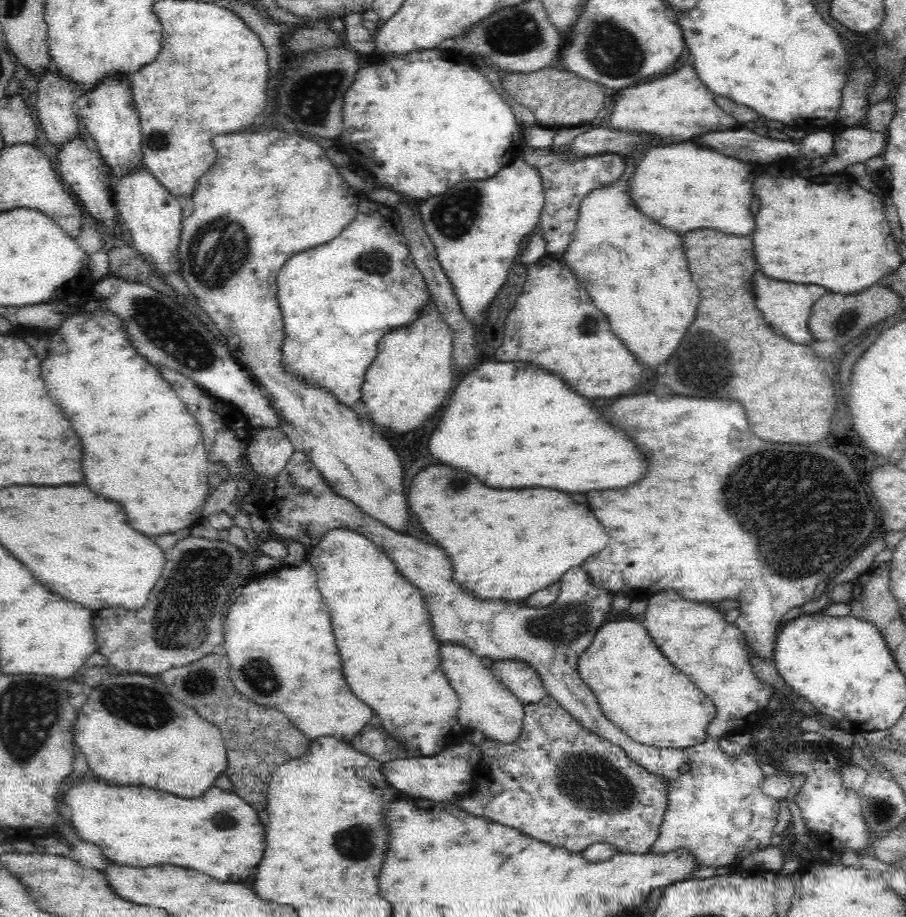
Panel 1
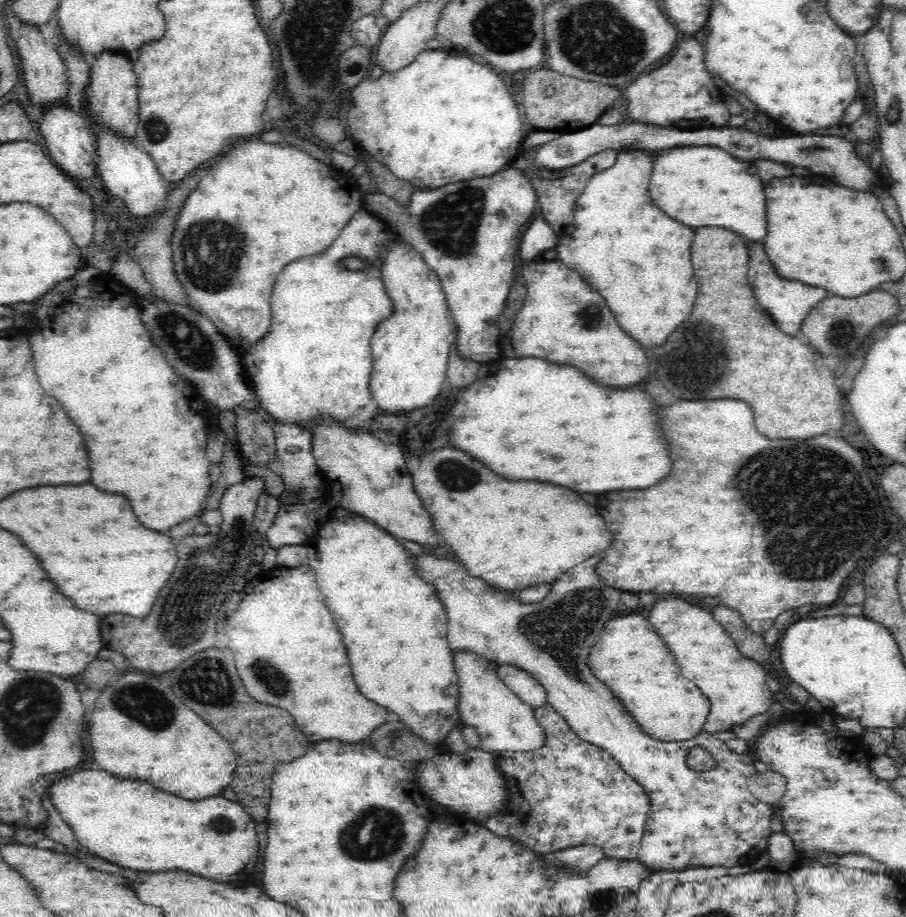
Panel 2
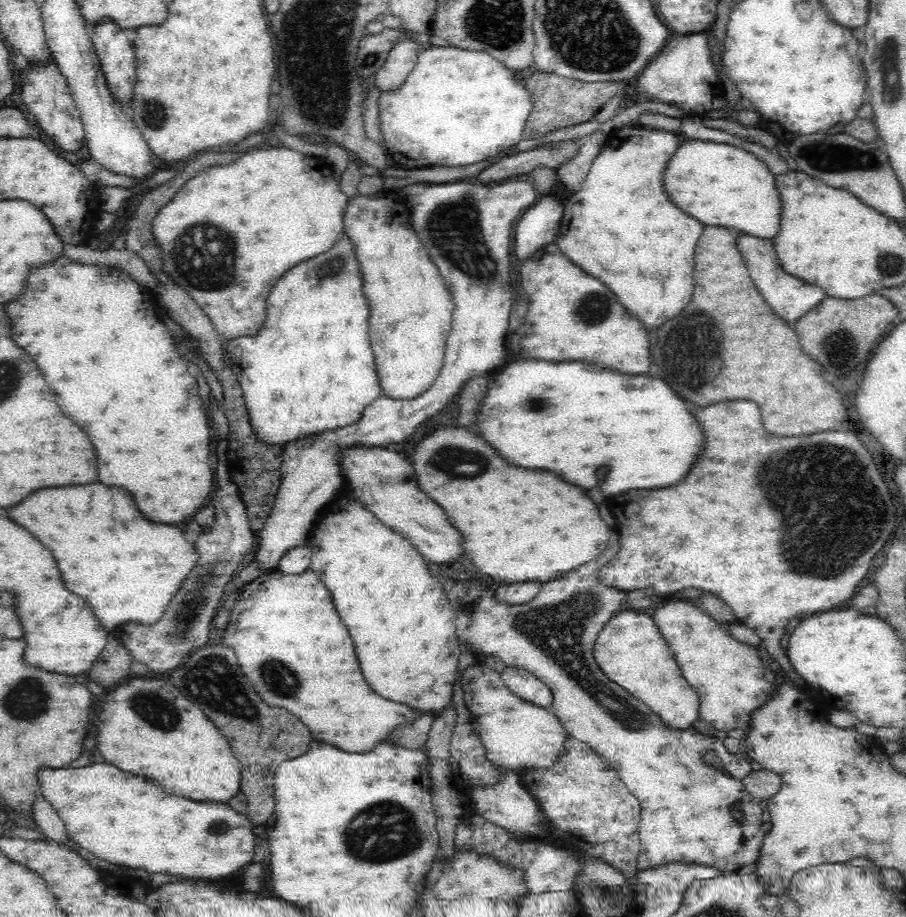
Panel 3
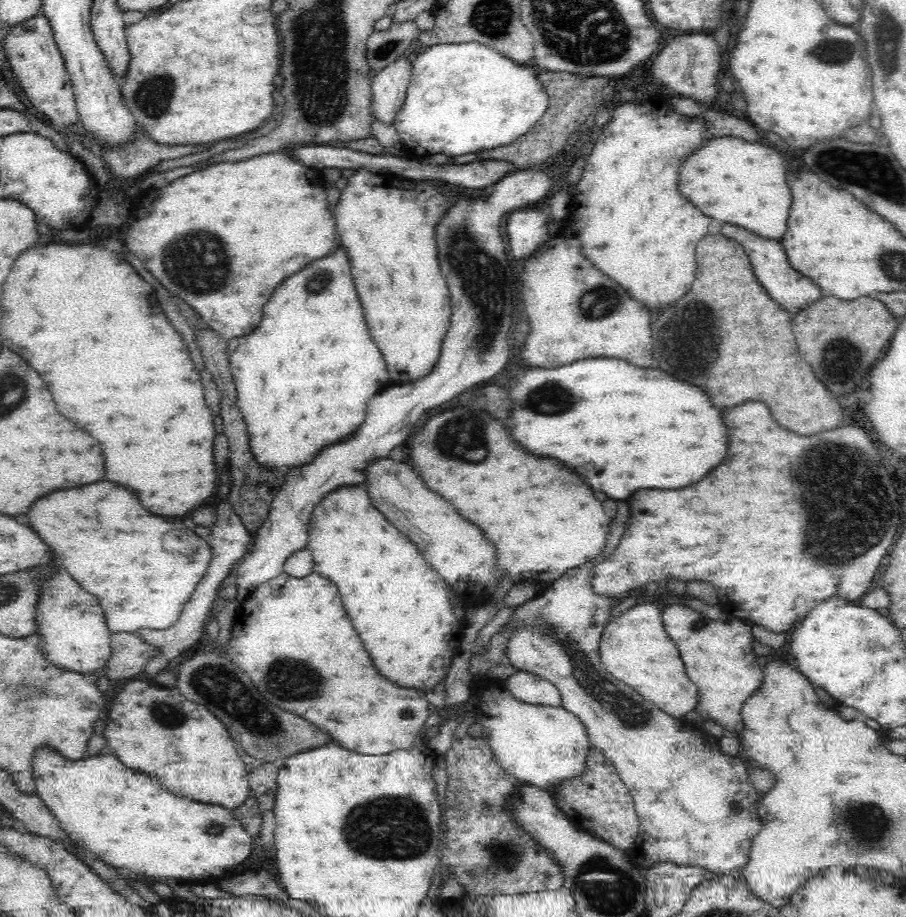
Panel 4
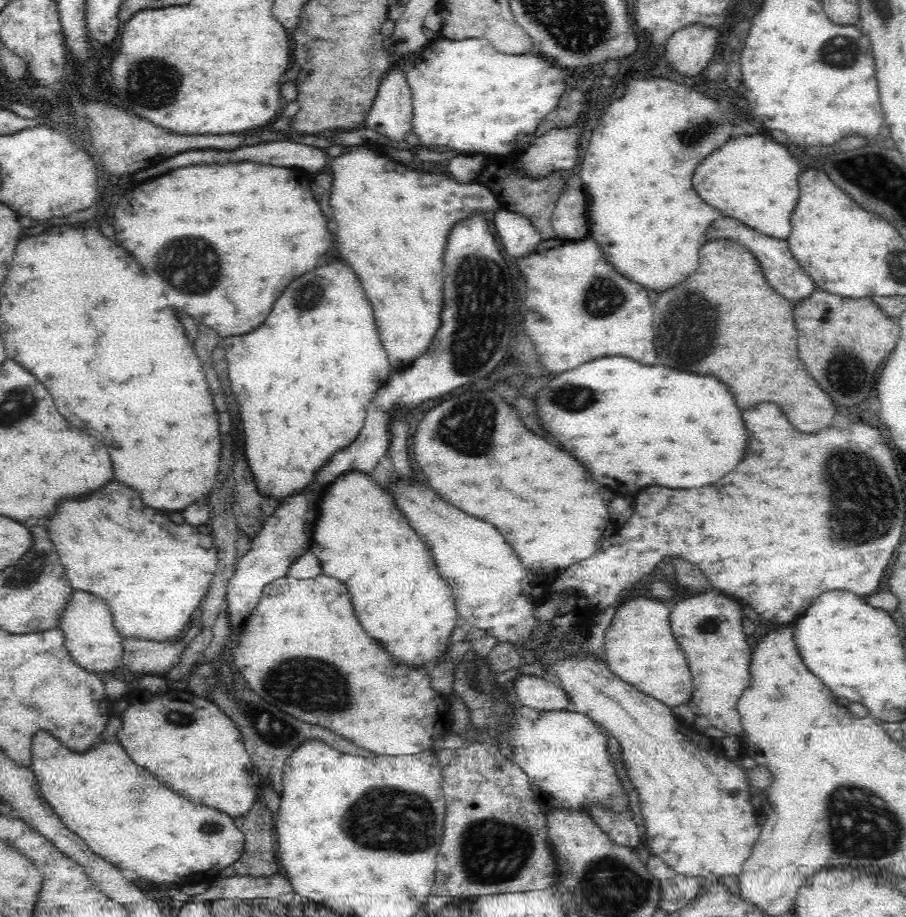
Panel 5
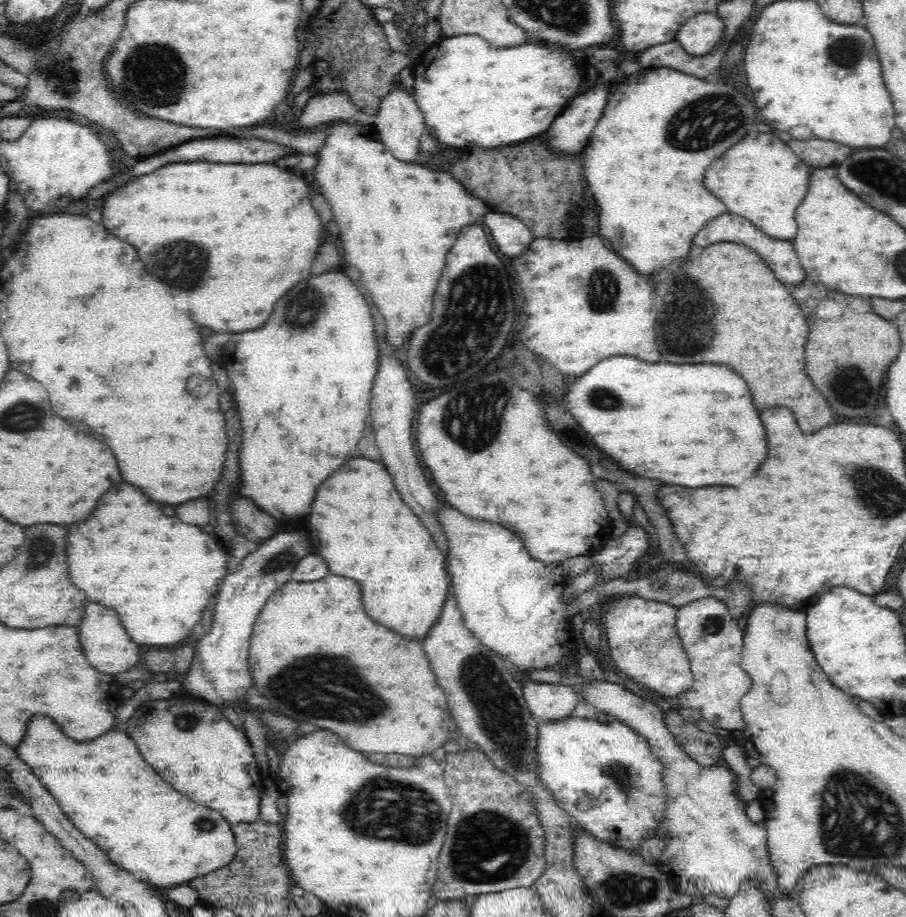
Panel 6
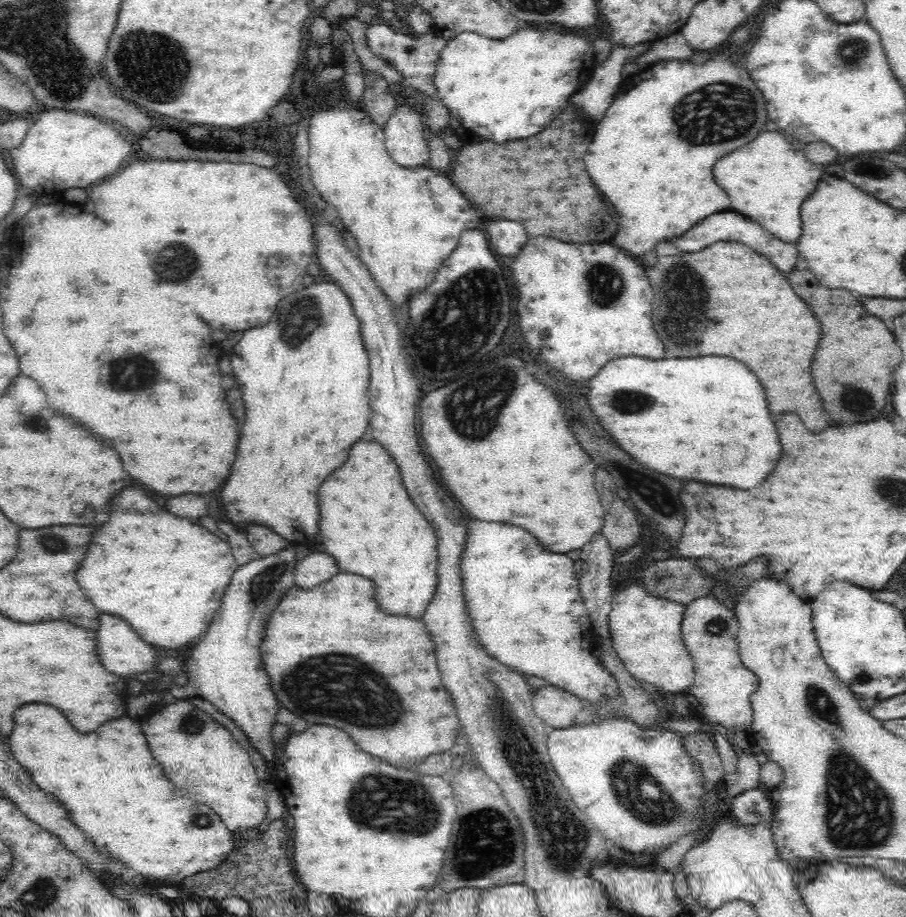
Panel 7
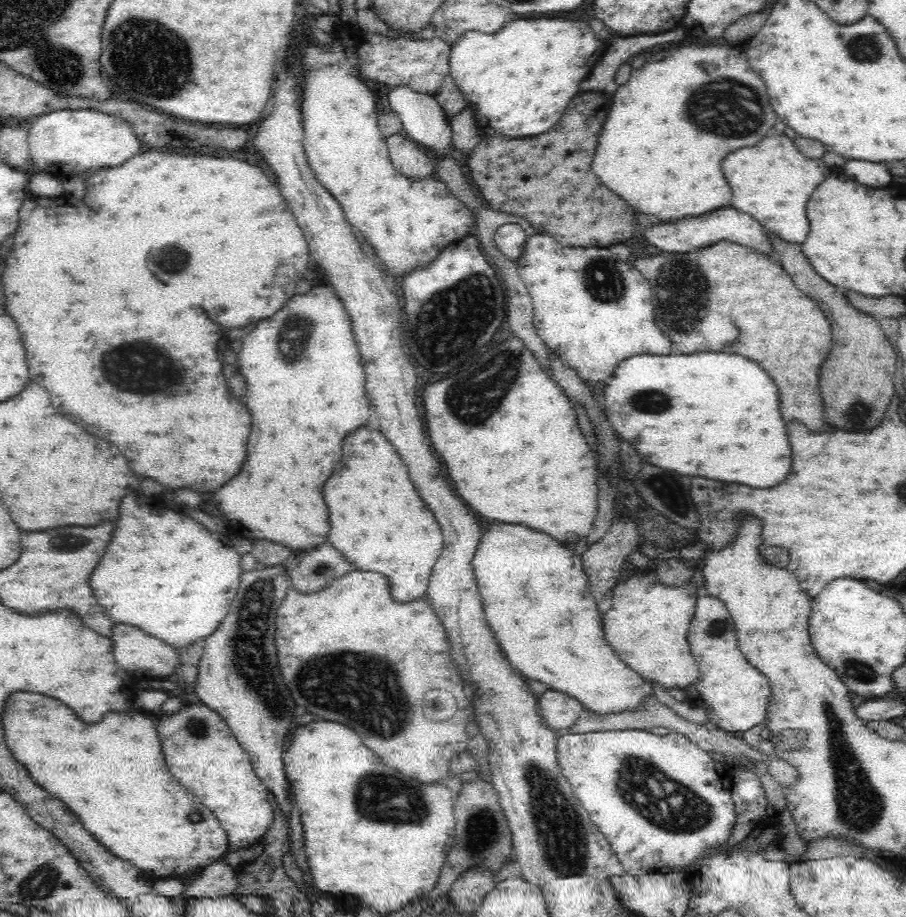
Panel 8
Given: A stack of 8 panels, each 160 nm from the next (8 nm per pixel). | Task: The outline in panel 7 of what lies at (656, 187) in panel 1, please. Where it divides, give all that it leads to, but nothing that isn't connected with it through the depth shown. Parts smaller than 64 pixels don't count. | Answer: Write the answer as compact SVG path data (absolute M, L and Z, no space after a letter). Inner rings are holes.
M762 132L756 140L720 158L714 166L714 180L732 200L732 210L748 216L781 242L794 244L802 234L800 206L816 190L824 168L810 164L800 150L778 132Z

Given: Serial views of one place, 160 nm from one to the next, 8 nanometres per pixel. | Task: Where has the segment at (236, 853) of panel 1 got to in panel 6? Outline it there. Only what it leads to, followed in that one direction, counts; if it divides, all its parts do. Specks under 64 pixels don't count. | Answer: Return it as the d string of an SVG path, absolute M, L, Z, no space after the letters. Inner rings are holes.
M34 714L26 726L23 741L18 743L15 748L18 758L30 767L70 822L82 830L82 834L90 836L114 864L142 874L142 880L160 888L173 888L214 872L235 857L237 847L231 824L218 811L194 804L166 784L158 772L144 762L126 732L110 730L96 740L76 744L52 718Z

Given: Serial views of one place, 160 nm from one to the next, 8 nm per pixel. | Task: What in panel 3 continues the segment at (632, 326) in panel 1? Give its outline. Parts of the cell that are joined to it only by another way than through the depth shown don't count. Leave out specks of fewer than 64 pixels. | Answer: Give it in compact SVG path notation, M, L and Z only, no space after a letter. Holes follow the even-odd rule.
M638 121L610 132L598 156L592 160L580 190L563 201L560 234L555 241L576 266L602 280L644 326L660 326L678 316L690 302L694 290L694 248L704 224L676 208L662 188L668 161L680 146L678 138L683 138L679 132L642 126Z

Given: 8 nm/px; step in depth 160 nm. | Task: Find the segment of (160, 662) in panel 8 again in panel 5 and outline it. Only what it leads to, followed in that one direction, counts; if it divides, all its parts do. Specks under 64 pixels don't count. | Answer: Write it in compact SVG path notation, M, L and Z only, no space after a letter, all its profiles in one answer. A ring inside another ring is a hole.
M74 592L58 627L64 632L66 648L70 650L74 662L80 664L80 668L90 670L90 672L114 671L114 668L120 671L124 658L123 637L114 628L112 614L100 598L86 592Z

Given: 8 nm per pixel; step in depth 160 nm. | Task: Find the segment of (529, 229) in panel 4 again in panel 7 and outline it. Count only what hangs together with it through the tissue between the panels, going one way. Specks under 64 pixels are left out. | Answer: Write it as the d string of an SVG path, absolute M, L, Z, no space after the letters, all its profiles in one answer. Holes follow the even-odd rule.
M488 220L486 234L494 252L502 256L516 256L529 240L524 225L513 220Z

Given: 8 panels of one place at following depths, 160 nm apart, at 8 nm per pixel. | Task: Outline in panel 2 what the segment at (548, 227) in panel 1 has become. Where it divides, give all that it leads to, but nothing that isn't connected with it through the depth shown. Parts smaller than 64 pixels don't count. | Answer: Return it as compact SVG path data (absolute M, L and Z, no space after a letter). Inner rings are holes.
M606 148L606 150L600 150L600 152L586 158L584 162L570 168L553 171L536 169L535 171L524 172L536 193L536 198L538 198L540 214L552 225L558 237L569 230L570 222L574 218L576 199L582 194L588 179L593 174L610 168L614 164L616 156L618 153L613 148Z

